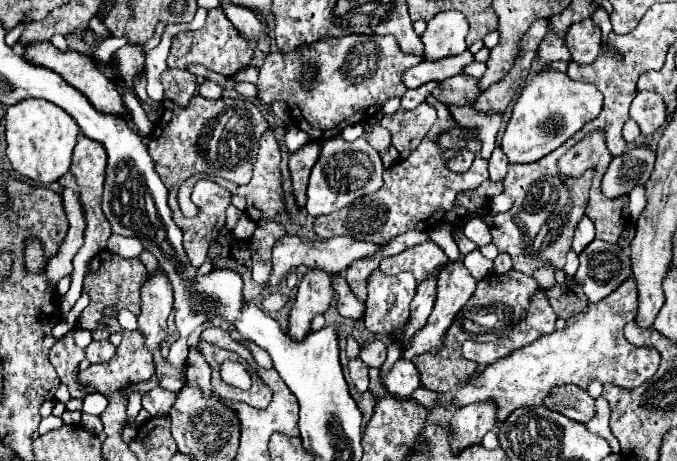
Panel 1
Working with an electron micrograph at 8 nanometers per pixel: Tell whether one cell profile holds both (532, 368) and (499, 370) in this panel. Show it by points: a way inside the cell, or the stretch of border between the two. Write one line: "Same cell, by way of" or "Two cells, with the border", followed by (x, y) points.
Same cell, by way of (516, 365)

